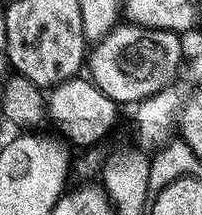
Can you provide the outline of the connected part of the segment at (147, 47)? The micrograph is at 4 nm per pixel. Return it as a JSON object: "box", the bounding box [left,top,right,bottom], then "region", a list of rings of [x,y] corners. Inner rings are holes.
{"box":[89,22,184,106],"region":[[[123,22],[94,41],[89,52],[89,76],[116,105],[135,106],[162,88],[174,85],[175,75],[180,74],[184,60],[179,33]]]}

